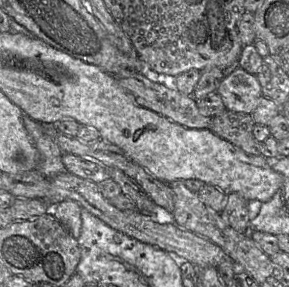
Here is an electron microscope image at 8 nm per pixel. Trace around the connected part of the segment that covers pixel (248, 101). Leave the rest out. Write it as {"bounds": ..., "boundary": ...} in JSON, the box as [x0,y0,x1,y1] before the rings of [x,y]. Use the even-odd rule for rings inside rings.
{"bounds":[216,67,262,114],"boundary":[[[238,67],[219,83],[216,92],[227,110],[251,114],[257,107],[262,90],[257,77]]]}

